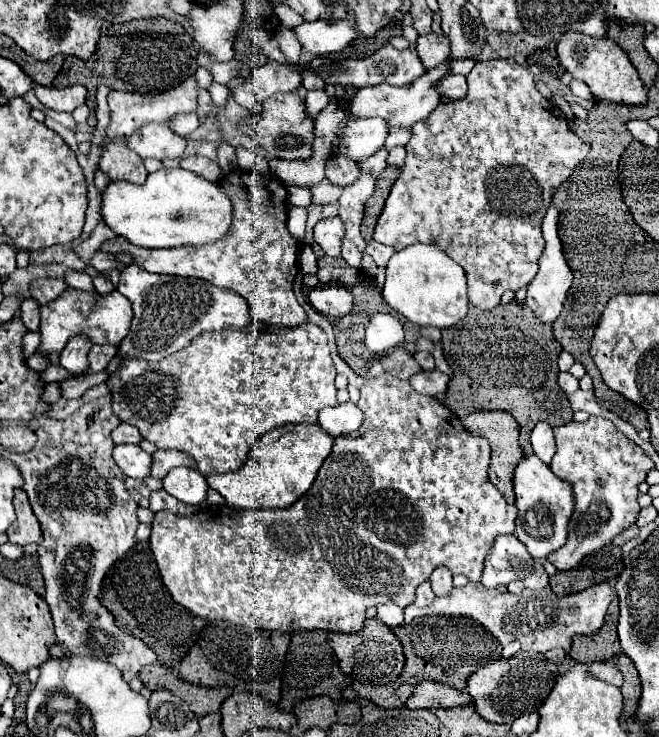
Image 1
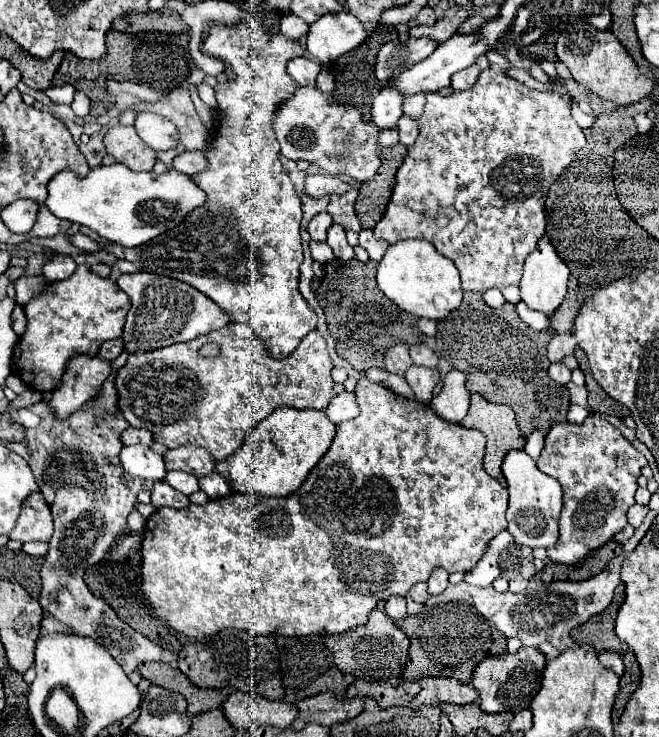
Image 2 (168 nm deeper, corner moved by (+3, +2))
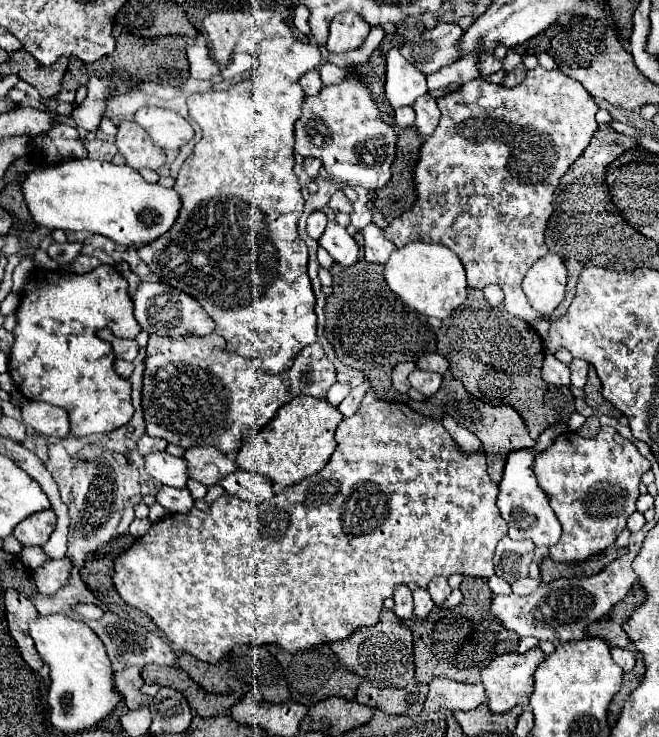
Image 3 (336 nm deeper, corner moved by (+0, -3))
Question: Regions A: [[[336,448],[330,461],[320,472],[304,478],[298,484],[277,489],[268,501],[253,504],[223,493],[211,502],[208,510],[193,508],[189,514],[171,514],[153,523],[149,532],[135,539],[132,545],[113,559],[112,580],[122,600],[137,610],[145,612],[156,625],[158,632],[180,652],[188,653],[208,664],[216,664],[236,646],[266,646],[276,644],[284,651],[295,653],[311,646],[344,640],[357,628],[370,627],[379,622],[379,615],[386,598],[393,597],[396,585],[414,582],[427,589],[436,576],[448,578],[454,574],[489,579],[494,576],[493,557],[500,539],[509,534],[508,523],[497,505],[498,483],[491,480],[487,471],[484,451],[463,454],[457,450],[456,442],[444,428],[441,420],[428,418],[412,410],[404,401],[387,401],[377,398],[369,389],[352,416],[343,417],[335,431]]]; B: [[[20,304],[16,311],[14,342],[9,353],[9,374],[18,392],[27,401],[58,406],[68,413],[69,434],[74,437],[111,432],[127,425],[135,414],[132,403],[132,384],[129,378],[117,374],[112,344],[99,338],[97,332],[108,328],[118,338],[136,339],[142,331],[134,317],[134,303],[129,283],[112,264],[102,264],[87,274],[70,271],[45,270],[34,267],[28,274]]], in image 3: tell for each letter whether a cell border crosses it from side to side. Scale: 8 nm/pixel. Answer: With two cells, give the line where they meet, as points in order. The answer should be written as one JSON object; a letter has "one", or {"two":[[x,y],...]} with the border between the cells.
{"A":"one","B":"one"}

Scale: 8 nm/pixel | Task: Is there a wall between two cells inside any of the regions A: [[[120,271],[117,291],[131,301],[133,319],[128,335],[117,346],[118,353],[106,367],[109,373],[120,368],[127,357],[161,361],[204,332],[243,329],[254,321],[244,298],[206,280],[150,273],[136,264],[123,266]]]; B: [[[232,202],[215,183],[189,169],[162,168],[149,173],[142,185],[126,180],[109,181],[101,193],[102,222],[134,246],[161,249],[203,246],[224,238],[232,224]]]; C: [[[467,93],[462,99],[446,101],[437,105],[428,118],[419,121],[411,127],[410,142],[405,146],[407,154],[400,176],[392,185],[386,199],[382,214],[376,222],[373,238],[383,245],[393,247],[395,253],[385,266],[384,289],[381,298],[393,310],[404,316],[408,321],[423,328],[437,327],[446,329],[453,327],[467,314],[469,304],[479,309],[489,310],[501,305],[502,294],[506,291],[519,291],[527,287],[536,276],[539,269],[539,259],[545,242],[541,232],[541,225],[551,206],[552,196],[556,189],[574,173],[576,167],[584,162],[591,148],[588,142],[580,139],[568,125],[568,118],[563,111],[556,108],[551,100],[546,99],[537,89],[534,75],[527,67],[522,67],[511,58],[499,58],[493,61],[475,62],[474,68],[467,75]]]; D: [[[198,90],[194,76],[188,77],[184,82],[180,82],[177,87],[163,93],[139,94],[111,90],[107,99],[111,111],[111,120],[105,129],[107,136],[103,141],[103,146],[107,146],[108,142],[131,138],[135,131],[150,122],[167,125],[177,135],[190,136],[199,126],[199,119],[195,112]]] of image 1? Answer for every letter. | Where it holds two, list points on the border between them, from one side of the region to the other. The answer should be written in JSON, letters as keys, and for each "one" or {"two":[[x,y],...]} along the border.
{"A":"one","B":"one","C":{"two":[[395,251],[416,242],[433,244],[443,250],[461,266],[469,303]]},"D":{"two":[[194,112],[177,112],[166,124]]}}

